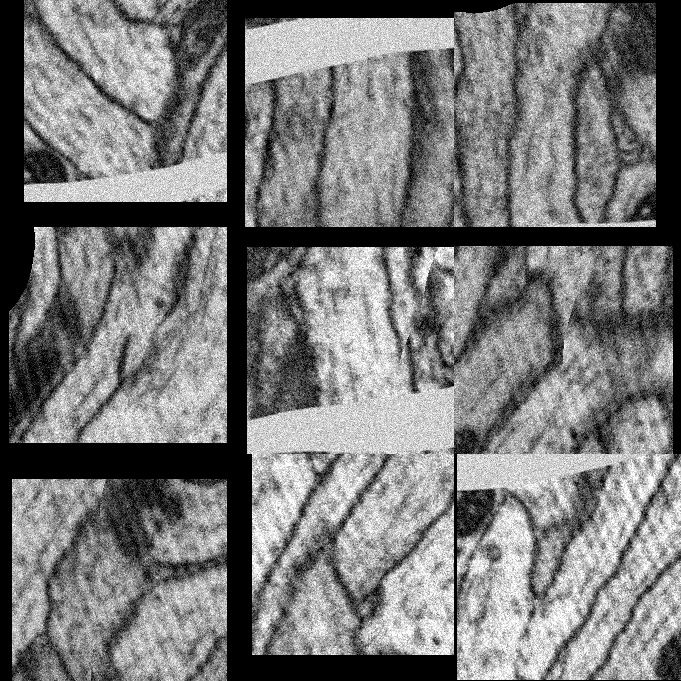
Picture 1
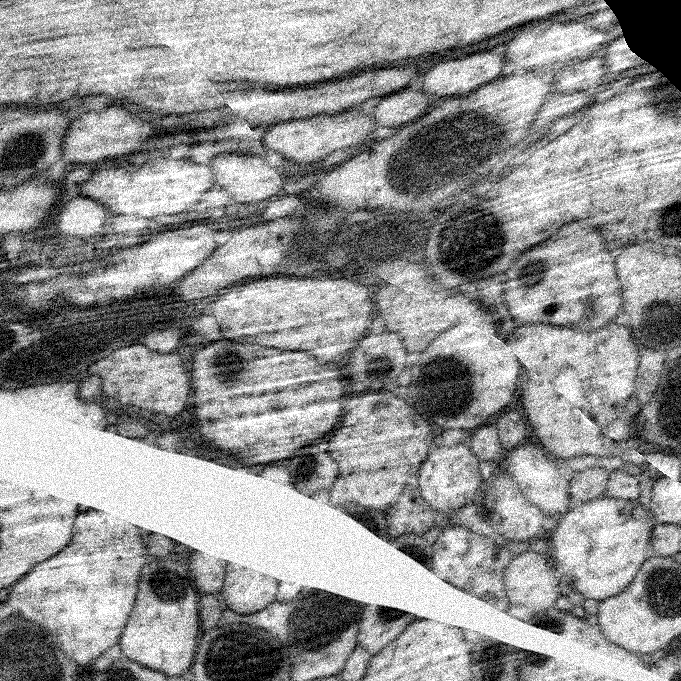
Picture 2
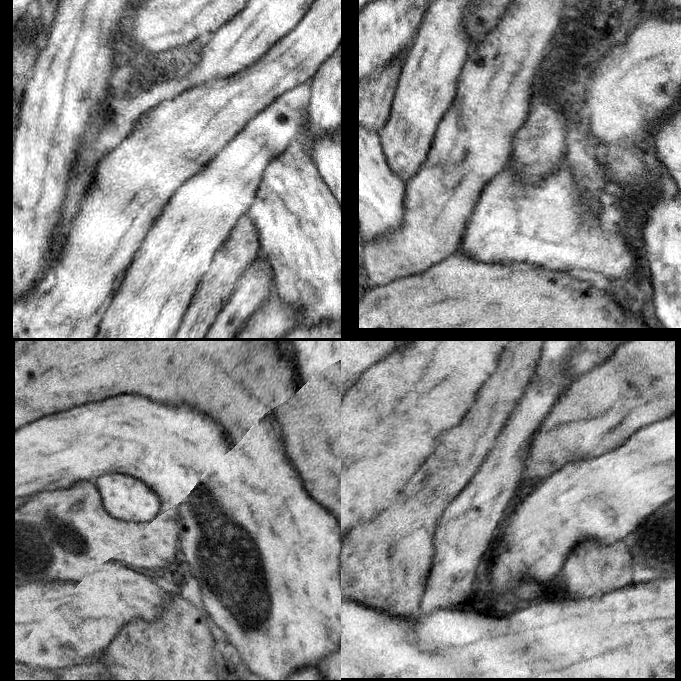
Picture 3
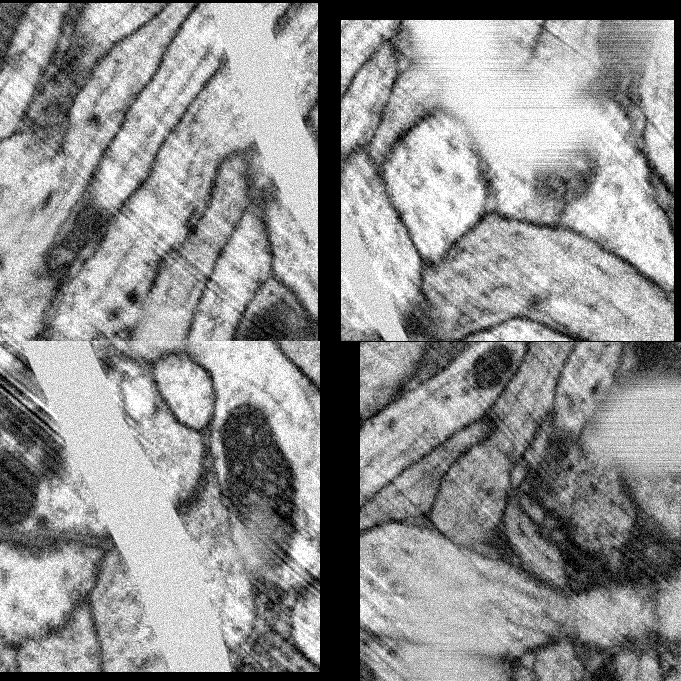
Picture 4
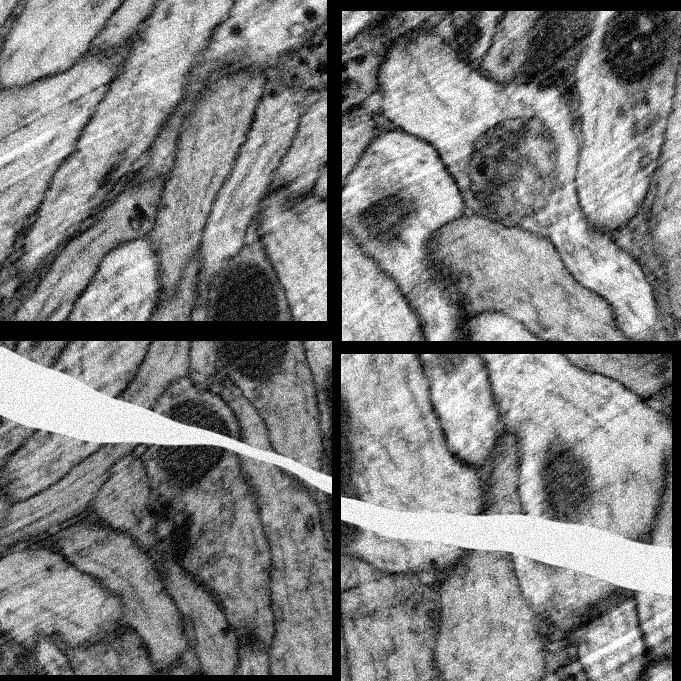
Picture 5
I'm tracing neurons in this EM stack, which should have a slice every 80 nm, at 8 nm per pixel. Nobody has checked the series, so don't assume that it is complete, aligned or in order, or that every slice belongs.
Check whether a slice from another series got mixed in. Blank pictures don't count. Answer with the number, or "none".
2

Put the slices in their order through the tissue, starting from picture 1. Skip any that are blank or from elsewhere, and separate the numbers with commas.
1, 3, 4, 5

